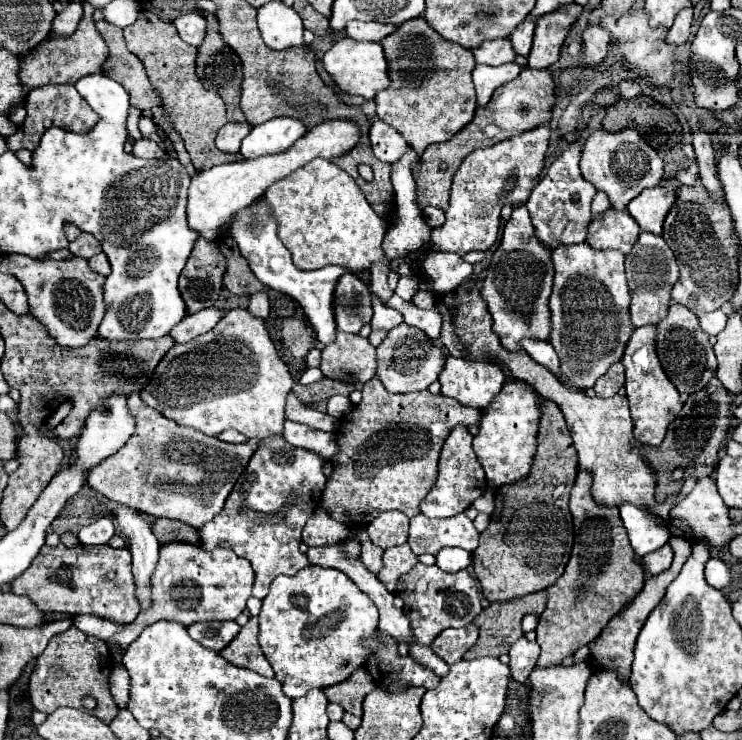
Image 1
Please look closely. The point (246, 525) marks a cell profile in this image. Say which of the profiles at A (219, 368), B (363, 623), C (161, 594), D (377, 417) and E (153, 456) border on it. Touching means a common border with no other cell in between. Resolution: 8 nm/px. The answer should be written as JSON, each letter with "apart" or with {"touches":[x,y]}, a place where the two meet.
{"A":{"touches":[271,436]},"B":{"touches":[284,575]},"C":{"touches":[237,555]},"D":{"touches":[321,492]},"E":{"touches":[233,486]}}

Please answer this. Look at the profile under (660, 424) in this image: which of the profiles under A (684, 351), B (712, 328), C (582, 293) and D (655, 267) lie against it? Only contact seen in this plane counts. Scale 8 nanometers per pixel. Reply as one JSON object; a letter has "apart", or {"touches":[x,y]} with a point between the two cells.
{"A":{"touches":[661,363]},"B":"apart","C":{"touches":[626,345]},"D":{"touches":[645,325]}}

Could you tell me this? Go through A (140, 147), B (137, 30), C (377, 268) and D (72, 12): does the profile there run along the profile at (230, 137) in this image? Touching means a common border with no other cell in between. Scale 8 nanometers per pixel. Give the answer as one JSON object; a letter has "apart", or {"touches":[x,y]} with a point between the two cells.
{"A":"apart","B":{"touches":[217,147]},"C":"apart","D":"apart"}

